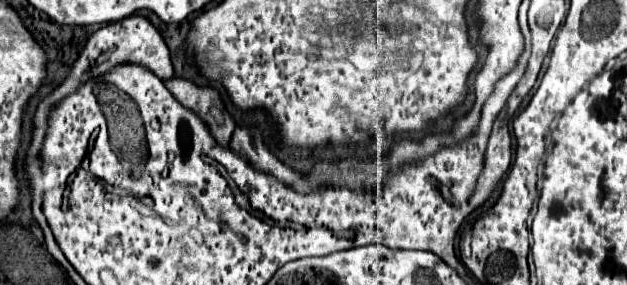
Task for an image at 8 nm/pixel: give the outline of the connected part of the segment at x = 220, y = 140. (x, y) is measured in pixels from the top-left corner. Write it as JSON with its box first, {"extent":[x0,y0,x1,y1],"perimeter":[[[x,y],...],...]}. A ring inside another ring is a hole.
{"extent":[166,79,236,147],"perimeter":[[[186,79],[166,81],[166,87],[186,109],[196,113],[206,123],[210,135],[216,139],[218,145],[228,147],[236,125],[234,125],[230,113],[224,109],[222,97],[216,89],[196,87],[194,83],[190,83]]]}

